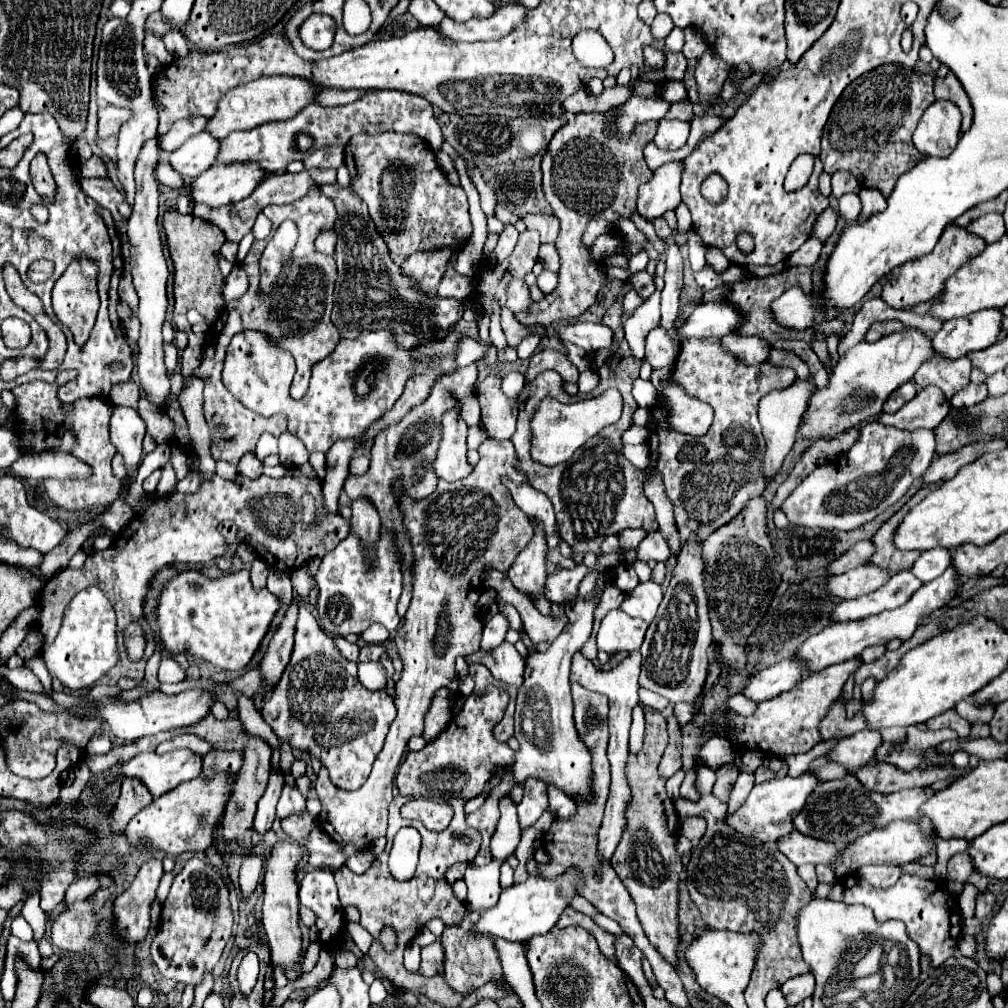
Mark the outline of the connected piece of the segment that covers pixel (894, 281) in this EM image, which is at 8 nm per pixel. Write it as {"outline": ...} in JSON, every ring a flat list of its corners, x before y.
{"outline":[[952,224,948,226,948,230,944,230,932,254,926,254,924,258,918,258,916,262,908,262,908,266,902,266,898,270,898,278,894,276,884,284,880,298,894,310,908,310,918,306,920,302,932,300,936,294,940,294,940,286,944,286,944,278,952,276,966,260,974,258,984,248,986,244,982,244,978,238,972,238,972,234,968,234,964,228]]}

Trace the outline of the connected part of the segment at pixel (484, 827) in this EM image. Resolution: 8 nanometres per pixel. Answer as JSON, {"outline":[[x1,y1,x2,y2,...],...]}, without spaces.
{"outline":[[504,774,502,782,498,784,498,788,494,788,488,796,486,796,486,802,482,804,482,808,478,808,476,812,468,814,466,817,467,824,470,824,472,828,480,830,482,834,482,848,478,852,478,856,474,858,474,864,482,866,482,864,488,864,492,860,492,854,490,854,490,838,496,830,496,824,498,824,498,818,500,818,500,810,498,810,498,802,504,794,510,794,510,790,514,788,514,780,512,780,512,774]]}

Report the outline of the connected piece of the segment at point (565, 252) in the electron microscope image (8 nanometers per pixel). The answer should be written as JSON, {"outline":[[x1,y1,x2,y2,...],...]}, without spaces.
{"outline":[[576,114,570,122,566,122,560,130,556,130,556,134,552,136,546,154,542,156,542,172,544,172,544,194,548,204,552,206,554,214,558,216,562,228,556,240,556,248,560,254,560,280,554,292,546,294,540,302,534,302,526,312,518,312,514,314,516,320,522,326,550,326,554,322,560,320,568,320,574,316,580,316,584,310,588,310,594,302,596,302,596,294,604,284,604,274,598,270,596,262,592,262,588,258,588,246,582,246,580,238,582,232,588,224,588,218,606,218,608,222,612,222,612,226,616,228,616,220,620,216,630,216,636,210,636,198,638,198,638,186,642,182,648,182,652,178,652,170,646,166,642,150,648,142,652,142,654,134,656,134,656,122,646,122,640,124,632,130,630,140,620,140,618,136,614,138,606,138,606,134,602,132,604,124,604,116,594,116,594,114]]}

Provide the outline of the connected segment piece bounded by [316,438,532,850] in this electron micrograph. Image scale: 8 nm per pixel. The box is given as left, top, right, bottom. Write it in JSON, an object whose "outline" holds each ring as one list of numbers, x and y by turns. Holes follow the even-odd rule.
{"outline":[[484,440,478,448,480,462,460,482,438,480,438,488,426,502,416,502,396,488,400,506,404,510,404,526,410,532,412,548,416,554,416,582,412,590,412,602,404,616,402,628,396,632,394,642,398,644,404,670,400,680,394,684,394,704,398,716,390,726,386,744,376,758,368,780,354,792,340,790,328,778,324,766,316,778,316,792,322,804,318,826,326,830,332,840,340,846,354,844,358,850,366,850,376,838,386,832,390,790,402,760,408,740,424,732,424,718,432,704,434,694,440,688,450,692,450,712,458,700,458,682,454,680,454,662,460,654,474,654,480,650,482,622,476,614,476,602,482,594,482,568,490,564,494,568,510,568,516,554,532,538,532,526,528,516,514,504,510,492,502,486,500,478,508,476,518,484,528,484,524,474,514,466,516,452,510,440,496,442],[354,800,358,808,354,812]]}

